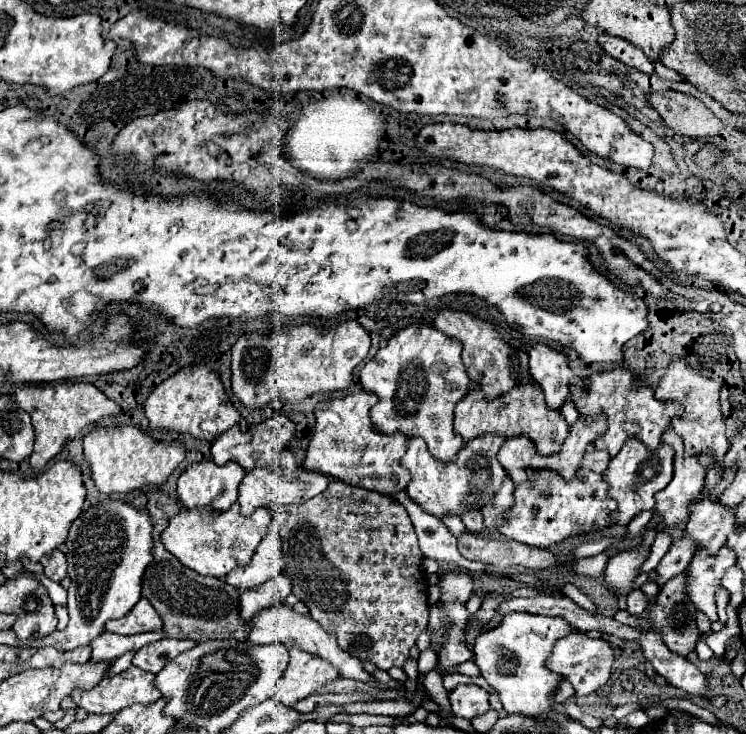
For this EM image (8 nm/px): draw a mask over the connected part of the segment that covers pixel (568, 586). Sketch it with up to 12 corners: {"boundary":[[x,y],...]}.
{"boundary":[[571,583],[560,589],[580,607],[597,612],[594,603]]}

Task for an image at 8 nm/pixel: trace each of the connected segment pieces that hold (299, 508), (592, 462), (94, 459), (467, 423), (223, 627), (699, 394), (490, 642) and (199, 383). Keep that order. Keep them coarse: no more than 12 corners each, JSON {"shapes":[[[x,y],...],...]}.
{"shapes":[[[332,480],[272,506],[292,594],[402,668],[428,624],[408,512]],[[588,446],[570,482],[550,470],[514,490],[498,530],[548,548],[606,526],[606,450]],[[134,426],[84,436],[98,492],[160,488],[184,460]],[[534,382],[492,402],[470,390],[454,410],[456,436],[528,436],[542,456],[568,436]],[[148,492],[142,596],[166,638],[248,640],[240,592],[188,570],[160,534],[180,506]],[[686,362],[654,390],[684,406],[672,428],[688,456],[724,458],[730,442],[718,406],[722,384]],[[510,612],[474,642],[506,714],[546,716],[564,618]],[[206,366],[144,404],[150,430],[214,442],[244,418]]]}

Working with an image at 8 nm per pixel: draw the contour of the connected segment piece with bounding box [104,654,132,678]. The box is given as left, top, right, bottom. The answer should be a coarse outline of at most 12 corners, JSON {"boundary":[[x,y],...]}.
{"boundary":[[124,654],[108,668],[104,678],[122,674],[132,664],[132,654]]}

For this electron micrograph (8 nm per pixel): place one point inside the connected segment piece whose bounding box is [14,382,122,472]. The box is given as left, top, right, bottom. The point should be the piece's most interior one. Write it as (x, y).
(59, 411)

